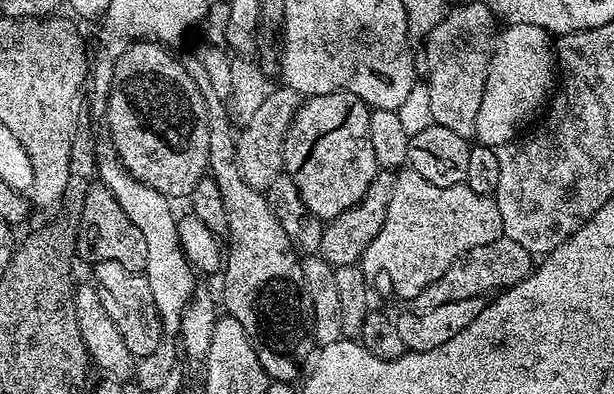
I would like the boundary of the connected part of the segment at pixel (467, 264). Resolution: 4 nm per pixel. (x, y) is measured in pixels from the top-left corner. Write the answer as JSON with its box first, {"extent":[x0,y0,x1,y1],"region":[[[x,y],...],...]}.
{"extent":[410,238,533,312],"region":[[[499,238],[490,244],[482,244],[470,252],[461,254],[457,262],[450,264],[450,268],[446,268],[446,272],[442,272],[442,276],[434,280],[434,284],[430,284],[425,290],[418,292],[418,296],[410,299],[410,306],[419,312],[438,308],[438,304],[484,298],[493,292],[518,284],[526,275],[532,273],[533,269],[533,255],[528,254],[526,248],[522,248],[522,244],[514,244],[514,240],[509,238]]]}

